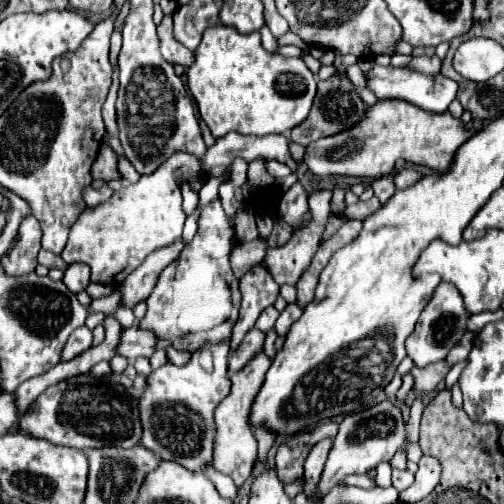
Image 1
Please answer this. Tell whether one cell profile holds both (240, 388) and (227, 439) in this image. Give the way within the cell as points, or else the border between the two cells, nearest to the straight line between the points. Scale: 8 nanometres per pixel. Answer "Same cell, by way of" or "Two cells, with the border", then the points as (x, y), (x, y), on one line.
Same cell, by way of (231, 439)

